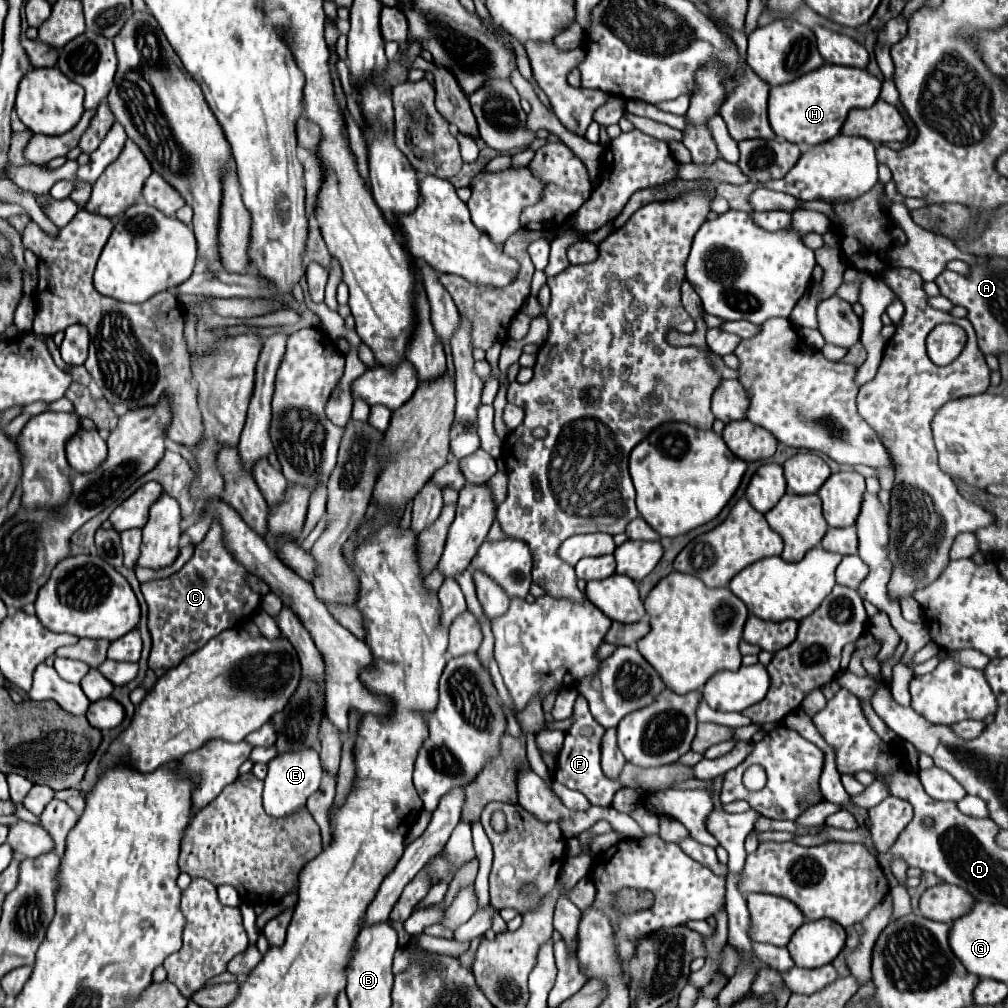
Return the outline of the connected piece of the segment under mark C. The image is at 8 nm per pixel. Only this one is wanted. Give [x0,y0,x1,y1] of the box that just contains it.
[142,522,260,668]

